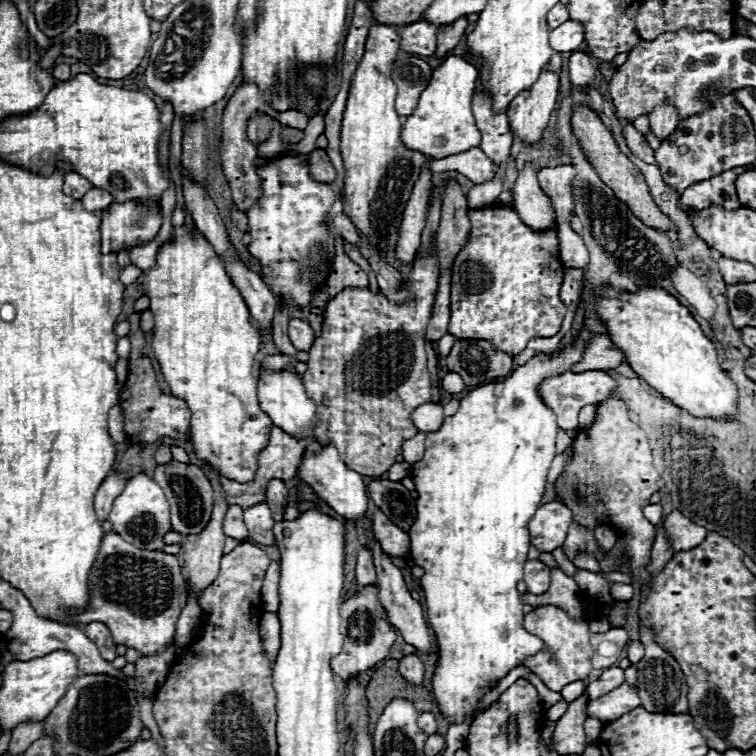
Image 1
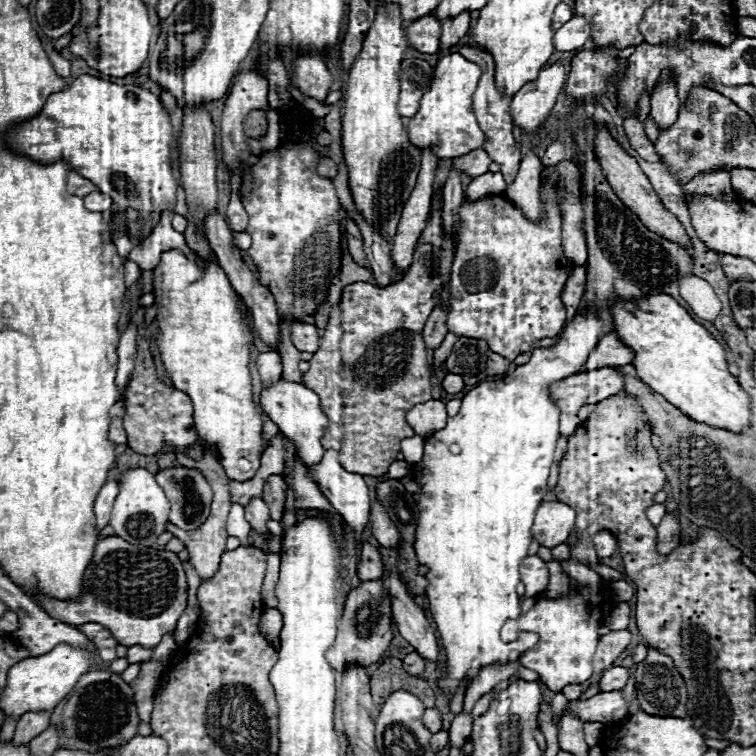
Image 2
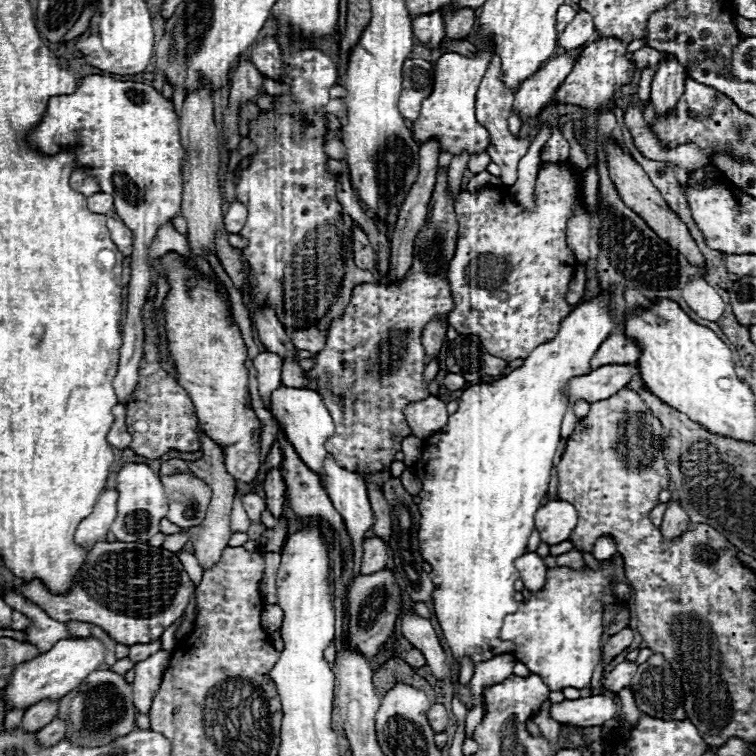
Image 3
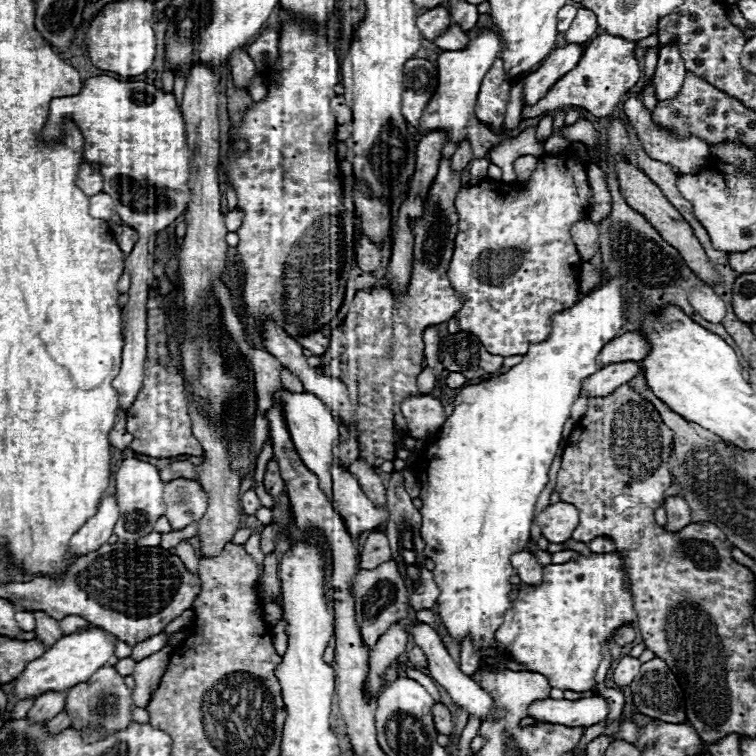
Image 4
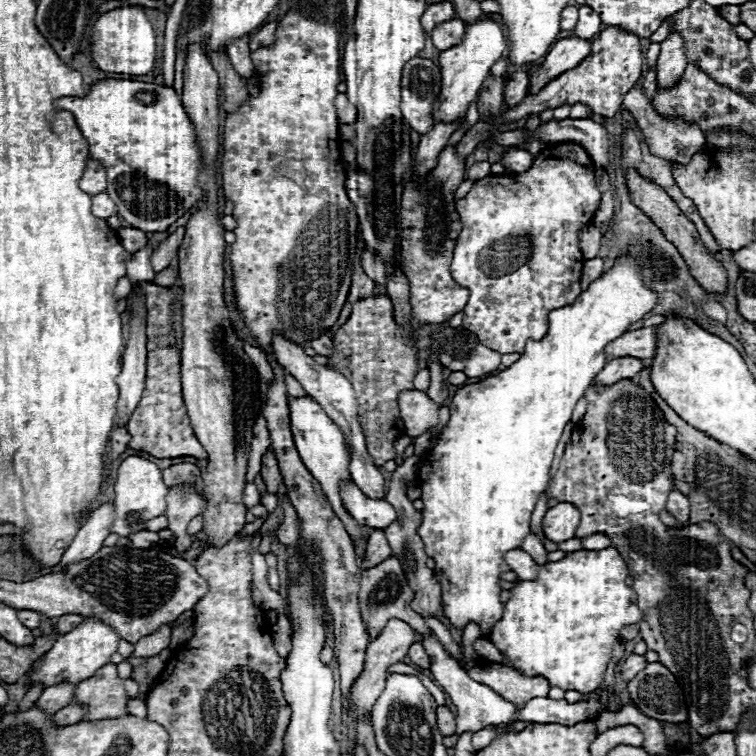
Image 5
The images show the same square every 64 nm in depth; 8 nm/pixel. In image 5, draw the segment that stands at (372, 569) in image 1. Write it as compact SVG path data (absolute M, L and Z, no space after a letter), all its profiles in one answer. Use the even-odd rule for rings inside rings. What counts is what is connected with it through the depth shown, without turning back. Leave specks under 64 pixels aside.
M374 530L368 538L368 546L366 546L366 558L364 558L364 566L366 568L374 568L380 562L384 562L386 558L392 556L392 550L388 546L388 540L384 536L384 530Z

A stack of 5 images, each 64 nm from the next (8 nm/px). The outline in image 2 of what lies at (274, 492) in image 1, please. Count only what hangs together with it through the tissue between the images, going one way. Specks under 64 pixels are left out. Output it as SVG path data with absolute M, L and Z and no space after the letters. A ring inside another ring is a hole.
M272 474L264 486L264 502L270 508L270 516L272 520L280 520L282 512L284 512L284 500L286 500L286 490L288 484L284 482L282 476Z

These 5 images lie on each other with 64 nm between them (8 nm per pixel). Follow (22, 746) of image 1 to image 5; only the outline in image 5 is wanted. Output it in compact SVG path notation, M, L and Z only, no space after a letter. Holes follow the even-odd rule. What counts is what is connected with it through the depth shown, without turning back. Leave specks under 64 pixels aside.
M60 682L60 684L48 686L48 688L44 688L36 706L46 710L46 714L56 714L62 706L68 706L74 700L74 688L76 686L70 682Z

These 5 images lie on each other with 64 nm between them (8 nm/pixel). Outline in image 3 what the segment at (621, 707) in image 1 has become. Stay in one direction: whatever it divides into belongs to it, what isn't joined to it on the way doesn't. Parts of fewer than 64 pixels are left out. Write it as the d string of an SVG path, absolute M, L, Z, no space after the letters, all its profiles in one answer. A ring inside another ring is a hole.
M588 696L578 700L564 700L550 706L550 716L560 724L574 724L580 728L602 726L606 720L620 714L620 704L608 696Z

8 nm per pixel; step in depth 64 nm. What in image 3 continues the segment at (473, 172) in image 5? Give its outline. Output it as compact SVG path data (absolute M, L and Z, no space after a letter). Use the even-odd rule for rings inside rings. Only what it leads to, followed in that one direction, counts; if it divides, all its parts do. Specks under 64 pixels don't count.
M482 152L482 154L474 154L474 156L468 160L468 170L470 170L472 174L480 174L480 172L486 170L488 164L490 164L490 158L488 158L486 152Z

